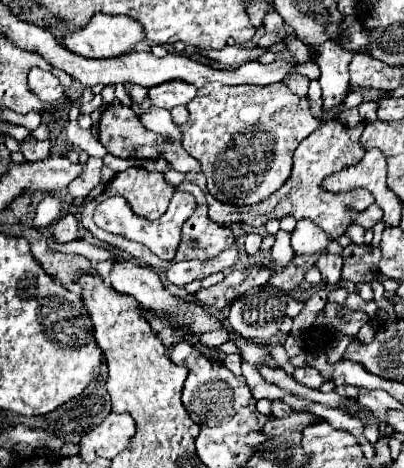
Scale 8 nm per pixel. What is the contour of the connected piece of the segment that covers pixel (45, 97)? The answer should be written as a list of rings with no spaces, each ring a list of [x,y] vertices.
[[[41,68],[29,70],[29,88],[43,100],[43,102],[59,102],[65,96],[63,84],[51,74]]]

